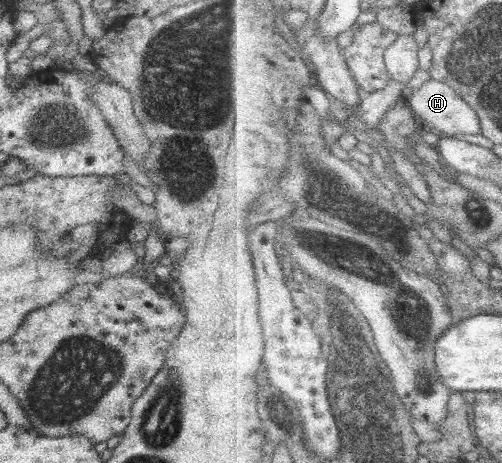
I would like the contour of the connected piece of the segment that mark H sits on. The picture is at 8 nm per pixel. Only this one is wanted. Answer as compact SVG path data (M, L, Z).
M431 78L420 89L412 92L410 97L411 108L423 120L422 123L439 128L451 136L453 134L484 134L480 114L448 82Z

